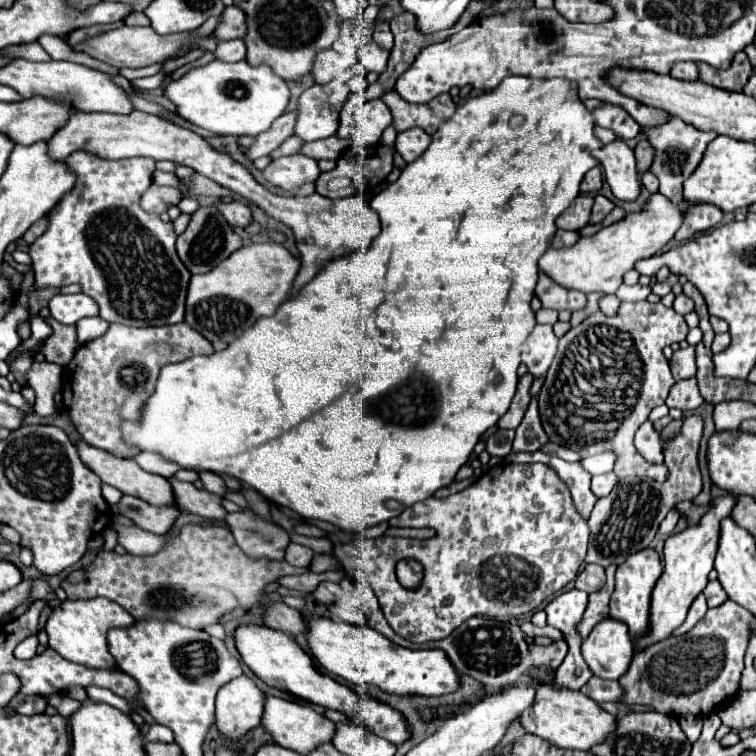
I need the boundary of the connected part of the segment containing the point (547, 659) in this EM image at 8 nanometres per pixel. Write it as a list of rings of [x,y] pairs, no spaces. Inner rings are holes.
[[[474,616],[462,622],[454,634],[450,634],[444,640],[428,642],[424,648],[440,648],[446,652],[450,662],[454,664],[460,674],[468,674],[476,680],[480,680],[484,686],[490,686],[494,690],[500,690],[512,682],[518,680],[520,674],[524,674],[530,666],[546,664],[552,670],[564,660],[568,652],[568,645],[564,639],[553,641],[550,646],[538,646],[534,644],[534,638],[526,636],[518,624],[506,624],[500,620]]]

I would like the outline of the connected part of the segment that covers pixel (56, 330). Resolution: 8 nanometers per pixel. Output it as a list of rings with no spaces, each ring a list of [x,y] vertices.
[[[48,316],[46,322],[50,324],[52,334],[44,340],[44,344],[40,346],[40,352],[44,354],[44,358],[48,362],[66,366],[72,360],[72,356],[74,356],[74,352],[78,348],[76,326],[62,326],[62,324],[54,322],[52,316]]]

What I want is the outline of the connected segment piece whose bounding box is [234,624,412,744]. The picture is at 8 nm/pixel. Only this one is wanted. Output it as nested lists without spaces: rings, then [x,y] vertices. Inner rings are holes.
[[[254,624],[236,628],[234,638],[236,638],[236,648],[238,648],[244,664],[258,678],[262,678],[268,686],[290,692],[296,698],[302,698],[306,702],[312,702],[312,704],[318,704],[318,706],[324,706],[330,710],[338,710],[338,712],[346,714],[352,724],[358,724],[364,730],[374,732],[376,736],[382,736],[392,744],[404,744],[406,740],[410,740],[412,734],[410,734],[408,722],[402,712],[394,710],[392,706],[388,706],[386,702],[380,702],[376,698],[362,698],[352,688],[330,678],[324,670],[320,670],[314,664],[314,660],[298,646],[298,642],[294,638],[290,638],[282,632],[270,630],[268,626],[254,626]]]

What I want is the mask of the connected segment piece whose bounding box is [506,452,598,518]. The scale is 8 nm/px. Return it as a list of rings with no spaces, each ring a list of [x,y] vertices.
[[[512,452],[506,456],[506,460],[508,462],[540,462],[540,464],[550,466],[564,480],[564,484],[570,488],[570,494],[572,494],[580,514],[584,518],[590,516],[590,510],[594,508],[594,502],[598,498],[590,490],[590,474],[580,464],[564,462],[556,456],[542,454],[542,452],[530,452],[530,454],[514,454]]]

